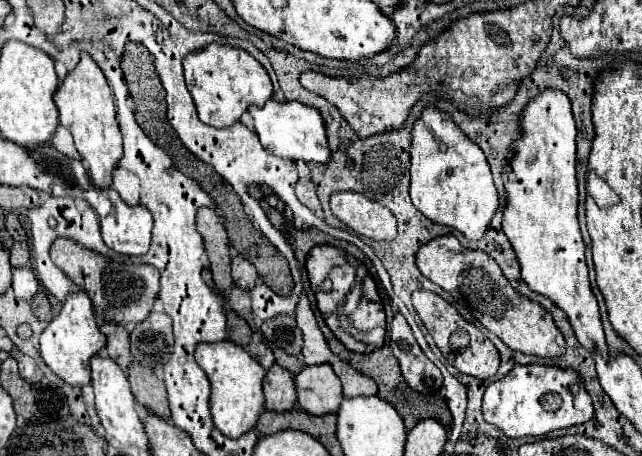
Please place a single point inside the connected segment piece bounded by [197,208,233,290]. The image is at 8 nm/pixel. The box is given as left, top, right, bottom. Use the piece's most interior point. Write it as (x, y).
(214, 236)

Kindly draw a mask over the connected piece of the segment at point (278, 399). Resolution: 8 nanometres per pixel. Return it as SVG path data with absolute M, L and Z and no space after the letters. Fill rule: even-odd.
M273 364L263 378L263 394L267 410L275 412L291 410L297 402L297 392L291 372L281 368L279 364Z

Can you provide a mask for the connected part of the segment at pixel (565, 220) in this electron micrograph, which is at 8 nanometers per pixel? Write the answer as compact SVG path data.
M545 90L533 98L521 116L523 136L515 142L515 154L503 168L507 208L503 232L513 244L521 264L521 278L527 286L553 300L567 318L579 344L591 354L609 358L605 332L601 326L597 298L589 284L585 264L585 244L577 222L577 128L569 98L559 90Z

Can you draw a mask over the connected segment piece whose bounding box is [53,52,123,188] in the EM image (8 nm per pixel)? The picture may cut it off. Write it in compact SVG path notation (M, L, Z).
M81 52L81 60L75 66L75 70L71 70L65 76L65 80L59 82L53 100L59 110L59 122L73 134L75 146L87 164L91 180L97 186L109 188L113 168L119 164L119 158L123 156L121 132L119 132L117 118L115 118L117 112L115 112L111 88L101 68L95 64L95 60L87 52Z

